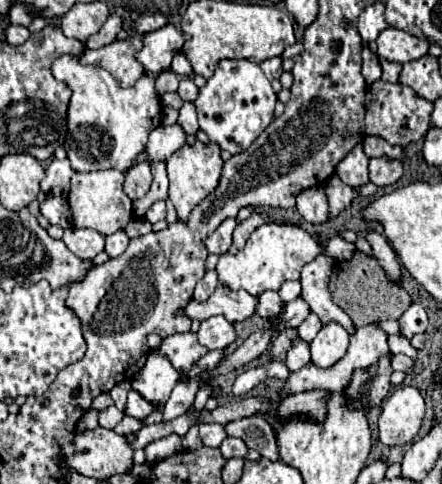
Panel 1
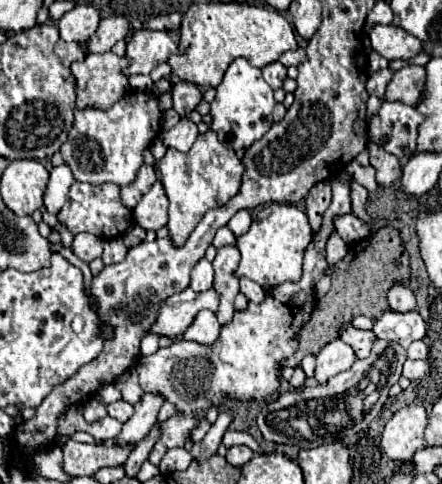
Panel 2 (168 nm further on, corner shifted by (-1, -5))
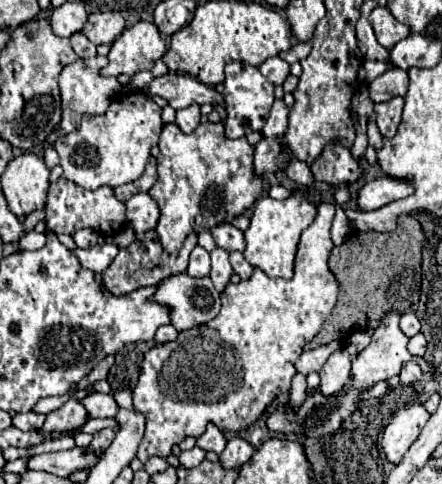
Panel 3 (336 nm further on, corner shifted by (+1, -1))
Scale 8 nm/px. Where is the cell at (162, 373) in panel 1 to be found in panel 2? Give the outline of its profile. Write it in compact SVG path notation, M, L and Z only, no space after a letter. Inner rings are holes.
M144 392L140 402L134 406L134 410L136 410L134 416L124 424L116 442L140 442L150 432L150 428L154 426L164 400L166 398L162 394Z

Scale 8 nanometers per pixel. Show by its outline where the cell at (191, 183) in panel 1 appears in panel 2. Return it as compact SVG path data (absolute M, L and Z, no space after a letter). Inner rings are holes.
M212 130L200 134L188 152L166 152L166 156L160 160L160 176L166 196L170 200L168 230L170 238L174 240L174 246L182 246L186 242L190 232L196 228L196 224L210 208L224 206L240 190L242 172L244 166L236 158L236 152L222 146Z

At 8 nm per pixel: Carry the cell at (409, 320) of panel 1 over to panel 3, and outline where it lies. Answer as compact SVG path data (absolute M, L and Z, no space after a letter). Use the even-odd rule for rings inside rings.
M414 312L402 314L402 318L400 318L400 328L402 328L402 332L404 332L406 336L418 334L418 332L420 332L420 322L418 322L416 314L414 314Z

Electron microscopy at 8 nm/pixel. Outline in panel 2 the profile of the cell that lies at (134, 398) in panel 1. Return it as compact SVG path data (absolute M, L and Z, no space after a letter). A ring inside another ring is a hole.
M118 400L118 402L114 402L114 404L108 404L106 410L108 410L108 414L110 414L112 418L116 418L116 420L120 420L120 422L126 422L126 420L134 414L134 406L132 406L130 402L126 402L126 400Z

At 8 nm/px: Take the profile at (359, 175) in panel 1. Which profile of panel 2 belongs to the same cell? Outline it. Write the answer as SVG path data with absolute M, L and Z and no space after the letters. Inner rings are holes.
M342 174L330 180L332 186L332 204L328 206L322 222L322 230L318 238L306 250L304 256L304 272L300 282L288 282L276 286L274 290L266 290L266 302L262 304L248 304L246 312L234 312L234 318L228 326L222 326L218 342L214 346L198 346L198 342L178 340L166 348L158 348L152 356L142 356L138 360L136 372L140 378L142 390L160 392L168 402L178 408L178 416L162 422L162 436L156 442L154 450L150 452L150 462L160 464L164 454L170 448L184 446L186 436L198 424L198 416L206 416L210 406L220 406L224 396L236 400L264 400L268 394L278 390L278 374L280 374L280 360L292 356L296 350L296 336L298 330L308 320L314 308L314 284L326 270L324 258L324 244L326 238L332 234L334 224L332 218L338 214L350 212L350 180Z

